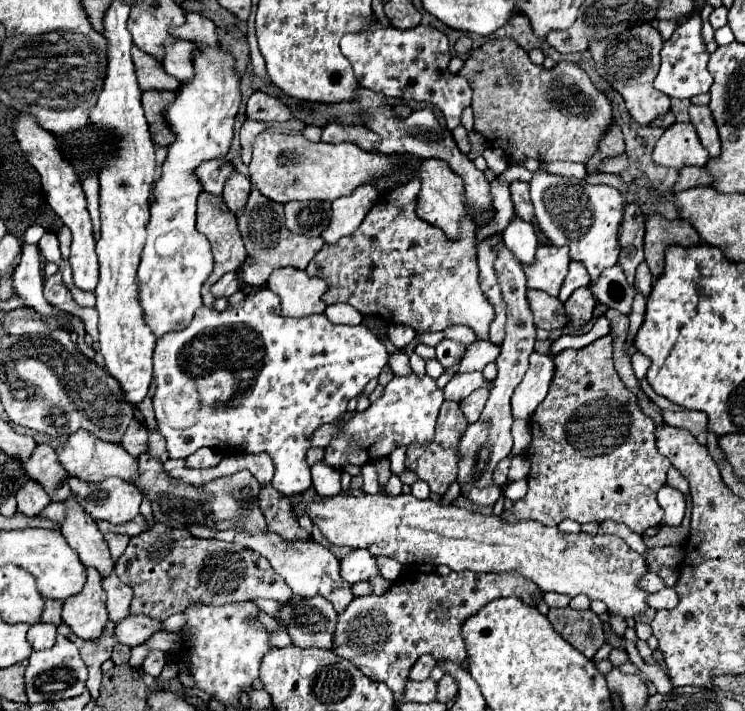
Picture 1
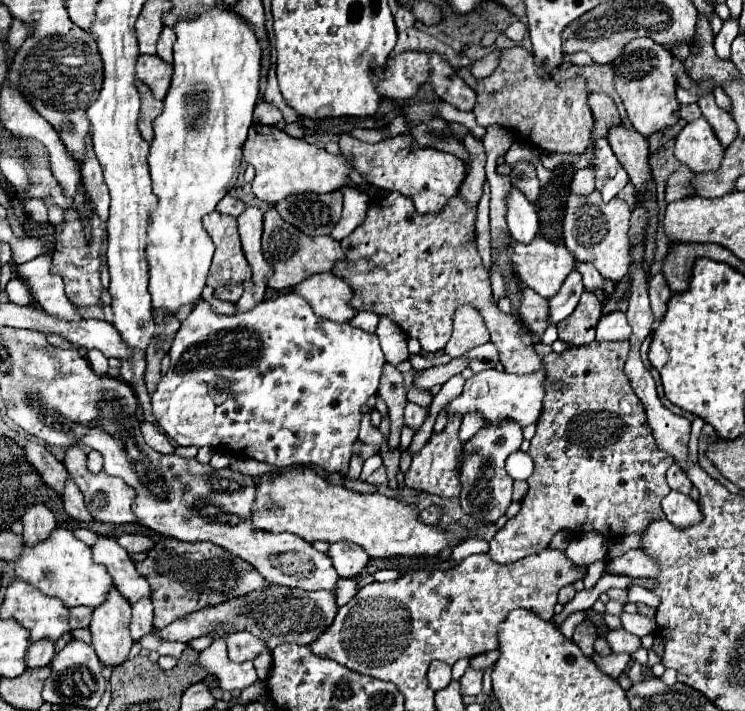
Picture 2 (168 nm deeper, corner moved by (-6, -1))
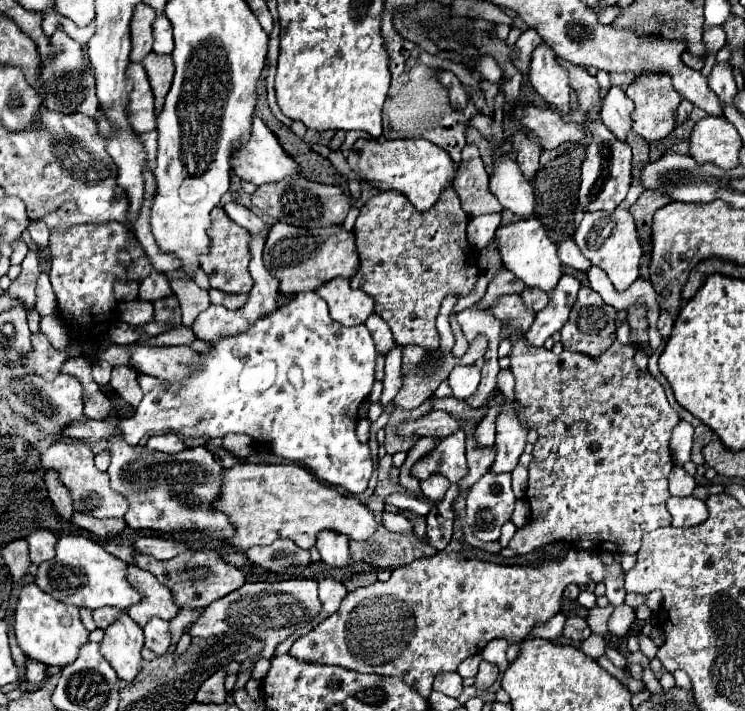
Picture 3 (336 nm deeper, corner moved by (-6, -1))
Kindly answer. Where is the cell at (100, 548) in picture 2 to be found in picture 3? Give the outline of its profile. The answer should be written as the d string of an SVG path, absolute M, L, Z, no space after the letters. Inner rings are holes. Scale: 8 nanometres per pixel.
M128 564L128 580L144 596L140 604L128 608L128 616L138 626L146 626L146 622L154 616L162 618L166 622L176 618L180 608L174 604L174 598L172 598L172 592L168 590L168 586L160 584L154 574L150 574L146 570L138 570L136 566Z

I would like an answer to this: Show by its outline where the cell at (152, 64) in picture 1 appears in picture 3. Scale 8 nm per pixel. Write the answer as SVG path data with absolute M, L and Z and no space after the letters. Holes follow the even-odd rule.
M150 52L144 60L142 60L148 78L150 78L150 86L154 90L156 96L156 110L160 110L160 106L164 106L164 98L172 86L172 78L174 78L174 62L170 54L156 54Z

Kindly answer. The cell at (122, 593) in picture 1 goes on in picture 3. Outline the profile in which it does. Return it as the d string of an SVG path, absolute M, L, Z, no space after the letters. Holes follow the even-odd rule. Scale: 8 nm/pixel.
M152 618L144 626L144 638L146 638L146 648L150 648L156 656L162 656L164 652L168 652L170 644L172 644L168 622L164 622L160 618Z

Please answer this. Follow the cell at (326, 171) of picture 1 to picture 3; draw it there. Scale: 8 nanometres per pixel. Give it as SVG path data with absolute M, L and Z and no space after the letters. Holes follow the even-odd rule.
M258 116L252 118L252 134L248 142L236 150L232 170L238 178L254 182L256 186L280 182L286 176L300 174L298 164L282 150L278 138Z

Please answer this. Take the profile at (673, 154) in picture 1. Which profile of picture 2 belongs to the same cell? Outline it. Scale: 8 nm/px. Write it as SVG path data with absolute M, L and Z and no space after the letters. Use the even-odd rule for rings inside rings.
M704 118L682 128L674 144L674 156L694 172L716 170L722 162L724 148Z

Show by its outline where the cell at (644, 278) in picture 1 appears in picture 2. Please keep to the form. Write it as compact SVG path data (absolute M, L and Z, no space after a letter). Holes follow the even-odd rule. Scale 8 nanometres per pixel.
M654 274L648 282L648 294L650 294L650 304L652 304L652 312L656 316L656 320L660 320L666 312L666 302L670 298L670 288L664 280L662 274Z

